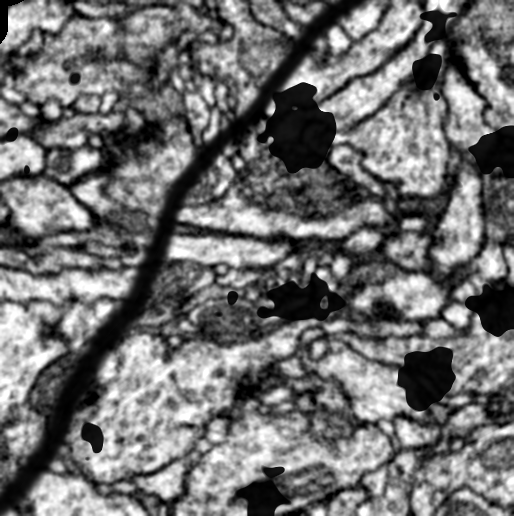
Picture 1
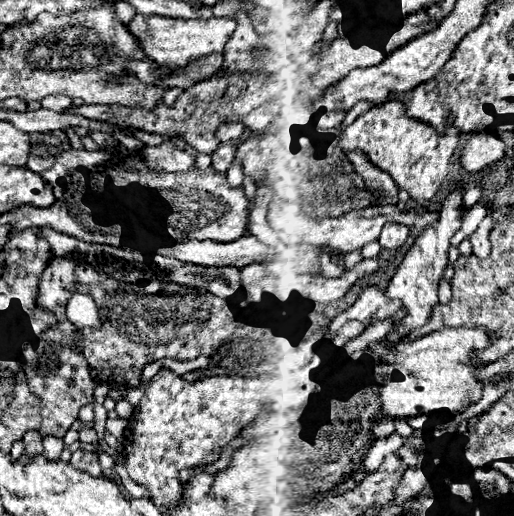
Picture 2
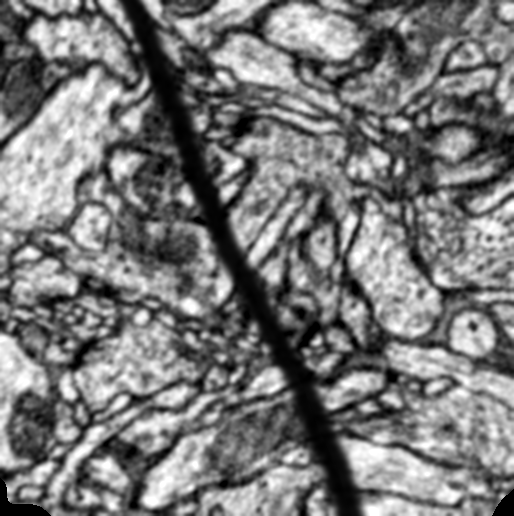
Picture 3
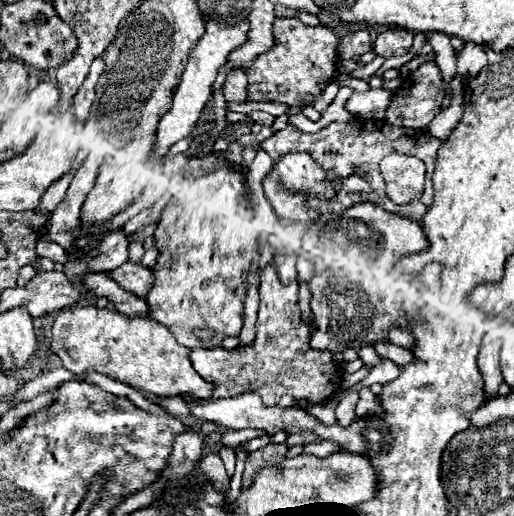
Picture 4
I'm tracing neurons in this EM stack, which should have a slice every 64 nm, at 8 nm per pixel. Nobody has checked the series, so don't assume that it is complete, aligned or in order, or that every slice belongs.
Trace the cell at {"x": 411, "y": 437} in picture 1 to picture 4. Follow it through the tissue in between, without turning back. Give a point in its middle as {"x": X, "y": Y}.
{"x": 44, "y": 95}

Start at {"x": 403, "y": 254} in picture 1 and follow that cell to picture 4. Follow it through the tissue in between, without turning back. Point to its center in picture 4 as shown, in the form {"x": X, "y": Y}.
{"x": 134, "y": 278}

